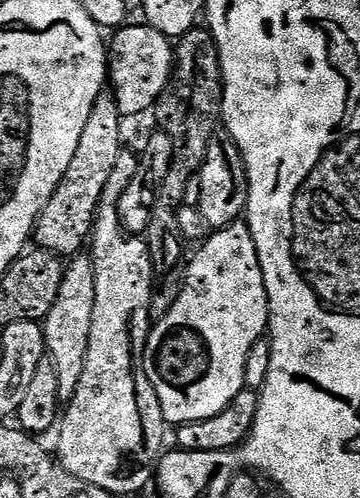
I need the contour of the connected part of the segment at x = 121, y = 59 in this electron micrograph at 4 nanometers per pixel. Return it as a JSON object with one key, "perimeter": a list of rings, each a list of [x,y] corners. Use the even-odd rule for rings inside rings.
{"perimeter":[[[124,25],[114,32],[115,35],[109,39],[109,91],[114,95],[119,106],[119,113],[124,117],[130,115],[143,115],[152,110],[158,103],[165,85],[171,80],[171,72],[175,70],[175,53],[172,40],[167,39],[157,29],[140,25],[131,27]]]}

